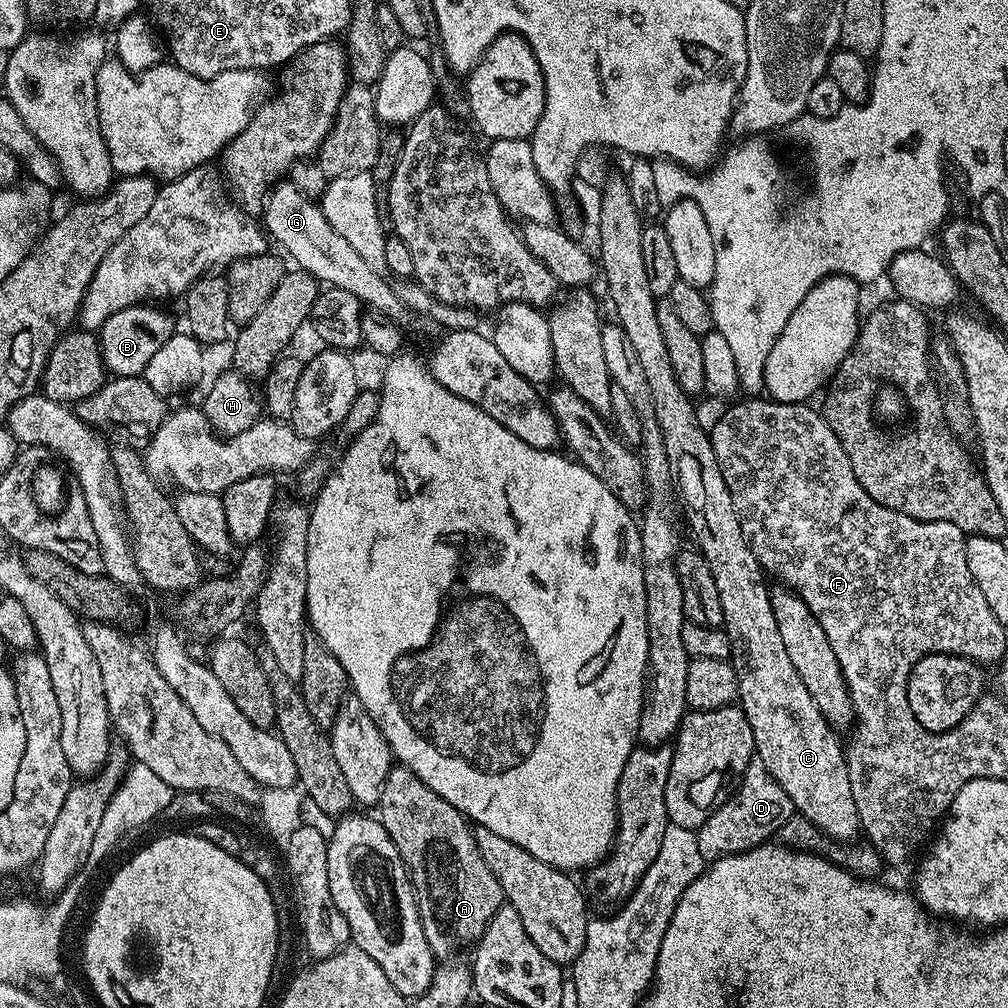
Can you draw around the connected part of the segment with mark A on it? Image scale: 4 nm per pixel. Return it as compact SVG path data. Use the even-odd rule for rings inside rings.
M396 766L384 783L378 805L378 819L408 866L412 887L416 889L416 904L420 907L422 930L426 934L426 942L432 955L437 961L444 962L455 957L459 948L472 943L475 945L488 931L501 908L505 907L506 901L498 878L494 878L490 866L486 866L478 850L476 833L468 817L460 813L453 804L446 802L446 798L434 794L434 790L430 790L430 786L426 786L426 782L422 782L422 778L414 775L409 768Z

